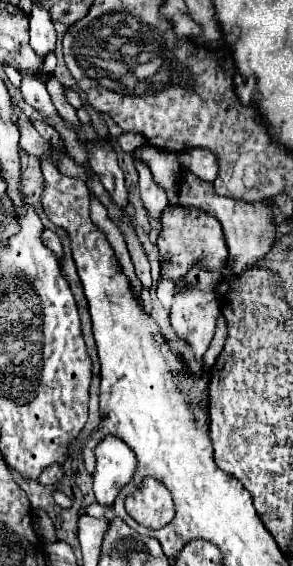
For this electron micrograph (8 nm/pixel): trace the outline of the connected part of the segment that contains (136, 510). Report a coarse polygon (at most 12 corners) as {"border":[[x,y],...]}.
{"border":[[144,478],[126,498],[138,524],[158,528],[176,508],[164,484]]}

